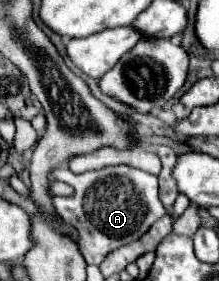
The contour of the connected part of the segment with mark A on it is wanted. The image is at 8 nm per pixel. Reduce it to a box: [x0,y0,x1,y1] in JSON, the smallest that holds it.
[53,166,167,264]

